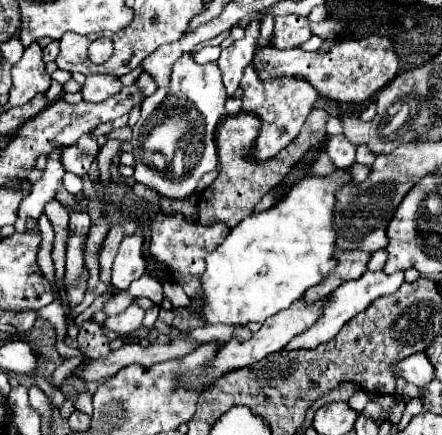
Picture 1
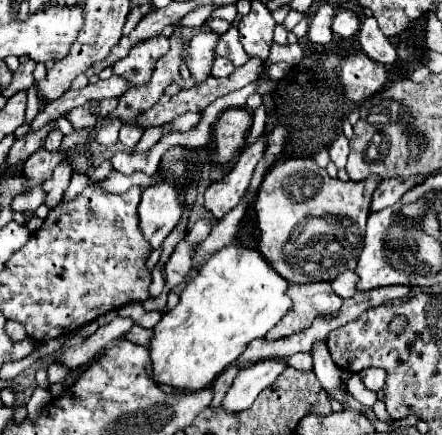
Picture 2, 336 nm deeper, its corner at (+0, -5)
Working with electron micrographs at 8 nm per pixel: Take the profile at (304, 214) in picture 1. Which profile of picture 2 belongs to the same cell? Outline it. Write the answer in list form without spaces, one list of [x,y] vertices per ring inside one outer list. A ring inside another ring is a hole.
[[[231,244],[213,254],[197,276],[187,282],[179,304],[173,310],[167,310],[153,328],[155,336],[151,340],[149,354],[153,358],[155,380],[179,390],[201,390],[203,386],[209,386],[217,374],[237,360],[251,340],[263,338],[287,314],[287,310],[293,306],[293,300],[287,296],[287,288],[289,280],[271,268],[269,260],[259,248]]]

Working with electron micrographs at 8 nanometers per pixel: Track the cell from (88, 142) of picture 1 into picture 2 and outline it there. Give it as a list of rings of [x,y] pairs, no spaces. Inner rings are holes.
[[[63,160],[63,162],[55,168],[53,176],[51,176],[47,182],[43,182],[43,188],[47,190],[47,200],[49,200],[47,206],[49,206],[49,208],[55,208],[55,206],[59,204],[59,200],[61,200],[61,196],[63,196],[63,190],[67,188],[67,184],[69,184],[69,180],[71,180],[71,174],[73,174],[71,162]]]

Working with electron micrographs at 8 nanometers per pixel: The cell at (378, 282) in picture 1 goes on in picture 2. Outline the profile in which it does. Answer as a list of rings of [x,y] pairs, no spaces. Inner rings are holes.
[[[273,358],[259,360],[247,368],[241,368],[231,388],[227,390],[227,396],[221,402],[221,406],[227,408],[229,412],[241,412],[251,408],[259,392],[269,388],[277,380],[277,376],[287,368],[289,364],[285,360],[273,360]]]

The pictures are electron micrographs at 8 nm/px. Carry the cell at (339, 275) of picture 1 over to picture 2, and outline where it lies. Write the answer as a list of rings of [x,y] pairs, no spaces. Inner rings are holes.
[[[311,282],[303,286],[293,284],[289,294],[293,298],[293,308],[267,332],[267,340],[277,340],[301,332],[303,328],[311,326],[317,316],[333,314],[343,306],[343,298],[333,292],[331,282]]]

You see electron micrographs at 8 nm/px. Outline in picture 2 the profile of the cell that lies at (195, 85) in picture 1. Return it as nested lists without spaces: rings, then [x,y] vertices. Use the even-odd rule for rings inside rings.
[[[199,32],[197,36],[193,36],[189,40],[189,54],[185,58],[189,70],[191,70],[191,78],[199,84],[205,82],[211,76],[211,66],[217,58],[215,54],[215,46],[219,42],[219,34],[217,32]]]

